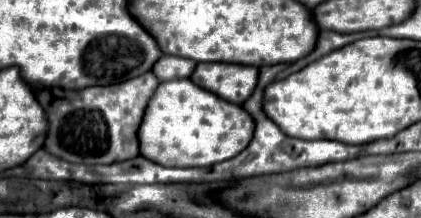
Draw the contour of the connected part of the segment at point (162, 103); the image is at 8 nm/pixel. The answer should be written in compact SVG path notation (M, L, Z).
M175 79L175 81L163 81L157 87L155 95L151 97L143 123L139 127L139 143L141 143L141 155L149 157L151 161L157 161L159 165L209 167L239 155L251 143L253 131L255 131L255 121L241 105L233 105L221 99L215 93L201 89L189 79Z

